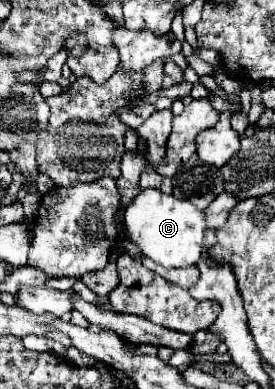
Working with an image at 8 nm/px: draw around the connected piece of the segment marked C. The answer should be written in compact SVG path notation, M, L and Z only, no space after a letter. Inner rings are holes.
M144 189L128 205L124 227L128 241L136 243L146 257L166 269L190 267L200 261L206 233L206 215L186 199L176 199L174 195L166 195L158 189Z

